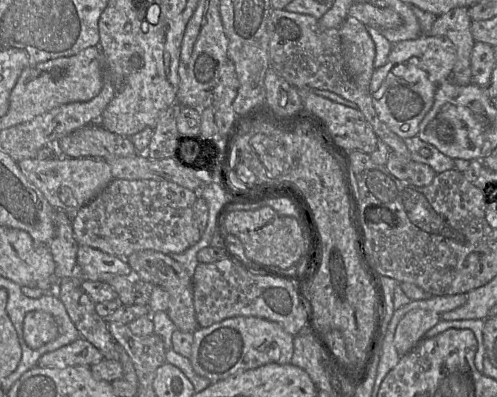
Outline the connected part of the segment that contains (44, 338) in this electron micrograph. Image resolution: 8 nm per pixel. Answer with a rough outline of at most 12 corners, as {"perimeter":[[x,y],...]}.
{"perimeter":[[43,311],[29,312],[23,335],[31,349],[55,340],[54,318]]}

